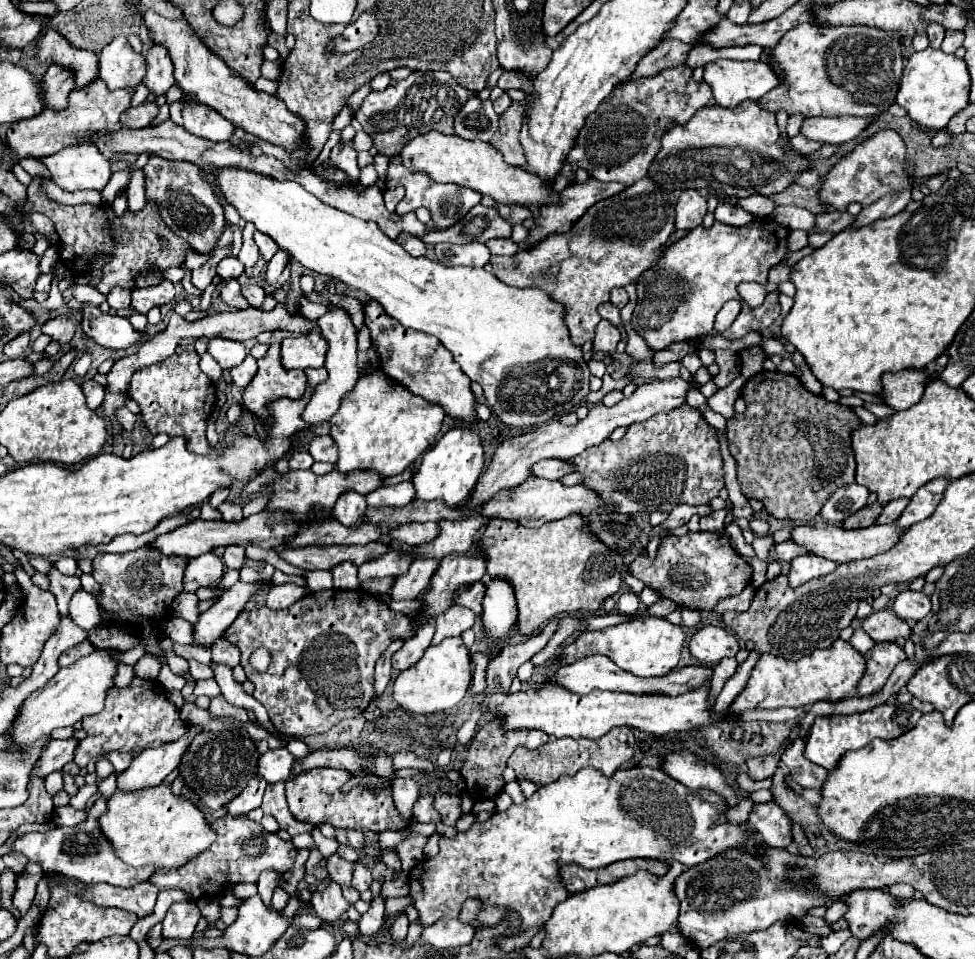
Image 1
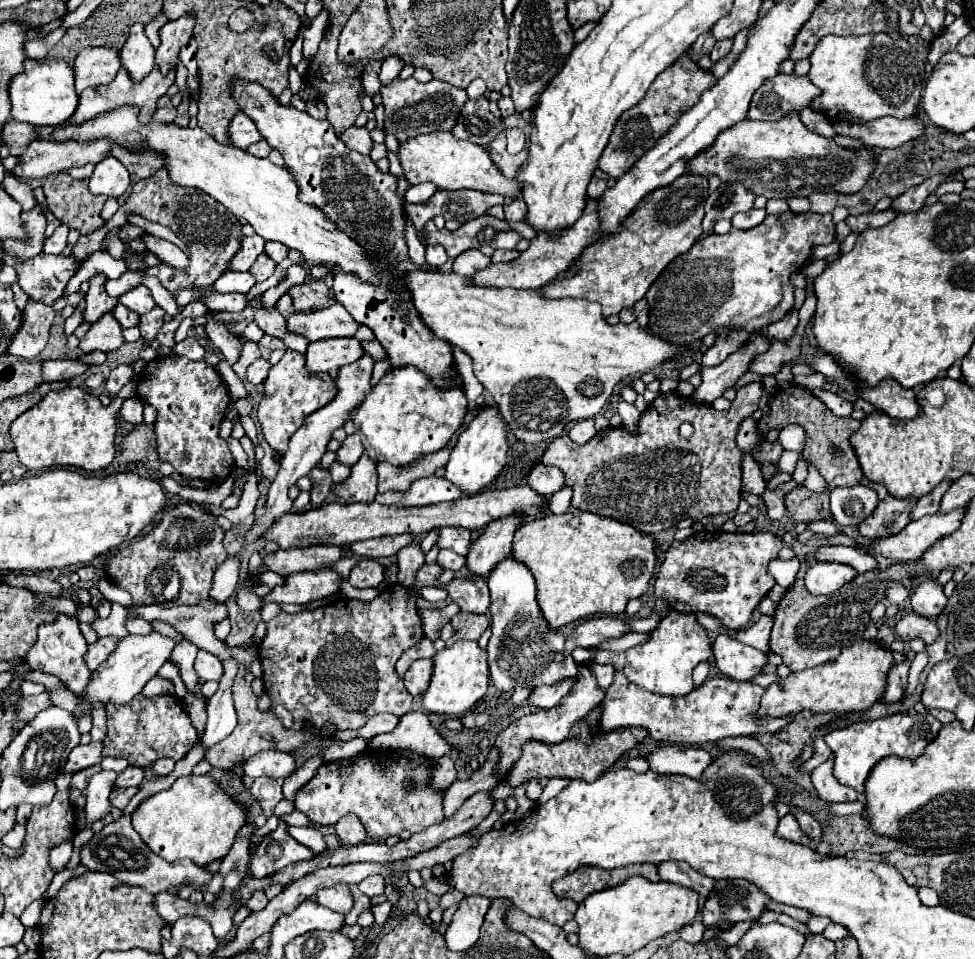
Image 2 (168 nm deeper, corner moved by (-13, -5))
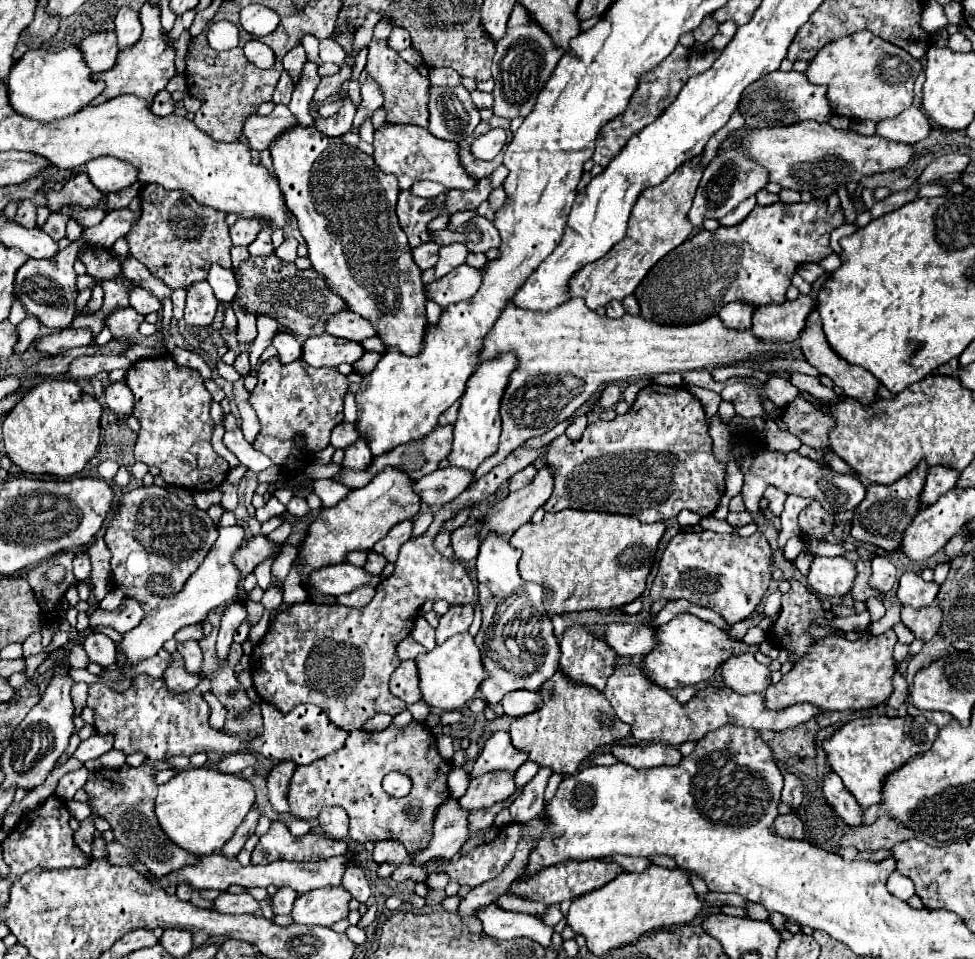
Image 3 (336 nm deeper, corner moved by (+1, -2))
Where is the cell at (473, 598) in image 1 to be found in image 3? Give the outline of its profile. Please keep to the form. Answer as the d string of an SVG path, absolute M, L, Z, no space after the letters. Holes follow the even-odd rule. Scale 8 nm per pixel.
M517 448L505 462L481 476L461 496L437 510L435 520L425 534L411 538L399 552L395 572L387 576L375 590L375 598L363 608L347 608L341 604L323 606L313 602L291 604L271 624L267 636L251 654L253 684L261 700L271 702L281 712L309 702L321 706L329 720L343 730L361 730L369 718L379 712L397 716L407 704L389 692L389 676L401 664L397 644L413 630L413 620L427 600L447 600L449 604L473 604L477 600L475 586L457 558L445 558L433 546L435 536L463 508L475 508L515 472L537 462L547 452L541 448Z

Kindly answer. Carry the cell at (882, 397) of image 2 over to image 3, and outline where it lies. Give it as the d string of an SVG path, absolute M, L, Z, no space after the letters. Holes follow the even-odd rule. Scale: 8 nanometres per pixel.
M821 324L807 326L799 336L799 346L805 354L805 360L823 376L829 376L835 386L845 392L845 396L857 398L861 404L871 404L877 398L877 378L861 366L849 366L837 352L833 352Z

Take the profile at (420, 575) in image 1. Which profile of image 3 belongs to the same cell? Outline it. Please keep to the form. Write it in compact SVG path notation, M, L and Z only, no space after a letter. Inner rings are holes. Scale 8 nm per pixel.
M443 530L437 538L435 538L435 548L443 554L443 556L453 556L453 548L451 548L451 532Z

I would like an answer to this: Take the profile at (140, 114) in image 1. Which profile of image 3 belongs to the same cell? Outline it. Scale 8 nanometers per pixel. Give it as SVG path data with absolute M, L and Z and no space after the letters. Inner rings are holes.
M161 90L161 92L155 96L155 100L153 100L153 104L151 104L151 110L153 110L157 116L169 116L169 114L173 114L173 112L175 112L175 102L173 102L171 94L169 94L167 90Z

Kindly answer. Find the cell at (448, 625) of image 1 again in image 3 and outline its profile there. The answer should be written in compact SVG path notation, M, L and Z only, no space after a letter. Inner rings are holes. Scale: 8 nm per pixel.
M473 604L451 606L445 616L441 616L437 626L437 644L443 644L447 638L467 632L473 620Z

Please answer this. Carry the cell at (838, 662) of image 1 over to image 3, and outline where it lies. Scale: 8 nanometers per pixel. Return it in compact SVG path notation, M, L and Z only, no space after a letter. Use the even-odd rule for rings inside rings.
M887 630L881 636L865 632L861 638L849 642L841 636L829 636L811 644L809 652L799 658L799 664L765 692L767 708L781 710L799 702L817 704L825 710L867 710L885 704L893 692L893 674L897 664L893 660L893 646L897 636Z

